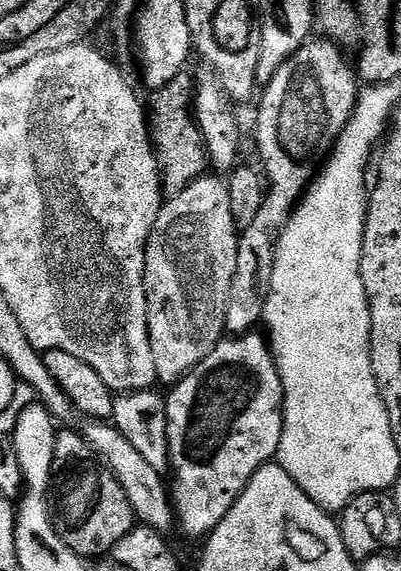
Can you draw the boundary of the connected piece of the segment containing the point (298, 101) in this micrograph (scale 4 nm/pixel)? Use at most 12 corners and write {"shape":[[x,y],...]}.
{"shape":[[306,42],[256,119],[265,197],[241,230],[226,333],[266,315],[278,236],[350,122],[360,85]]}

